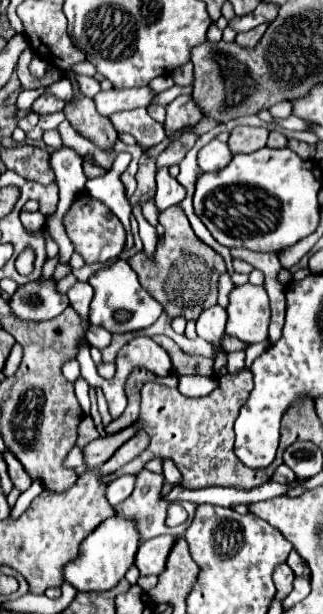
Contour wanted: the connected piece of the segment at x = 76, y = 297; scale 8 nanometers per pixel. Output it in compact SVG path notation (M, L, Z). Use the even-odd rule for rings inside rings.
M75 282L73 288L67 292L67 296L69 296L71 308L79 314L79 318L83 322L87 322L87 310L89 310L89 304L93 300L93 294L83 294L83 284Z

